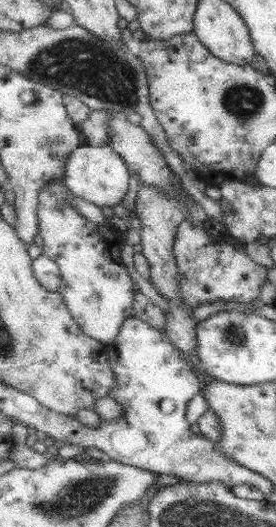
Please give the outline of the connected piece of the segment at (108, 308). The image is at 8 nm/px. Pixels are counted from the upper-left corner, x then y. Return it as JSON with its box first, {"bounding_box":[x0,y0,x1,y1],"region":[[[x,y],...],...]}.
{"bounding_box":[40,185,135,345],"region":[[[48,185],[42,188],[40,202],[40,236],[43,238],[43,253],[60,264],[64,277],[64,284],[59,291],[64,295],[68,308],[84,331],[102,343],[111,345],[119,338],[124,323],[133,316],[135,308],[134,282],[122,258],[122,246],[126,244],[125,233],[116,229],[109,221],[99,223],[91,221],[71,204],[60,200]]]}

